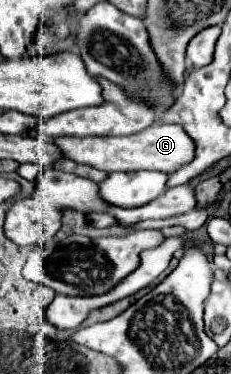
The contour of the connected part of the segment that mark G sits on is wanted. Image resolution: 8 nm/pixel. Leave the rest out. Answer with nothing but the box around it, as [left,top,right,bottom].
[56,124,194,174]

